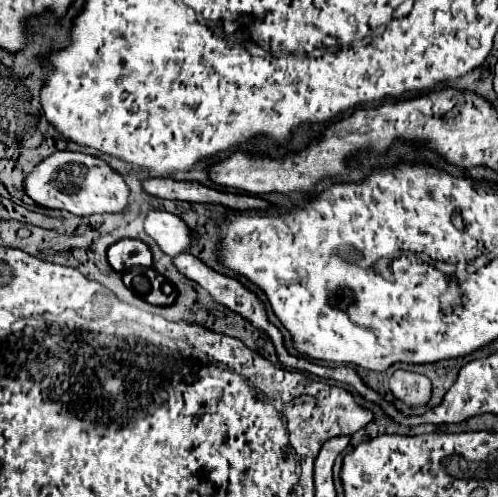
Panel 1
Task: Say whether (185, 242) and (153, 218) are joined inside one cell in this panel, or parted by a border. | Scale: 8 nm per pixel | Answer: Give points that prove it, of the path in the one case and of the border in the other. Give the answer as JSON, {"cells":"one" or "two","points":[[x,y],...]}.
{"cells":"one","points":[[167,230]]}

